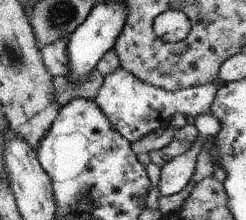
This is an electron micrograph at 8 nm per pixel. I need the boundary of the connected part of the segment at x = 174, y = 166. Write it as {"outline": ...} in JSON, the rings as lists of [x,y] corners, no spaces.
{"outline":[[[198,136],[192,149],[168,160],[161,169],[158,187],[163,196],[181,192],[195,174],[195,162],[200,153],[205,137]]]}

